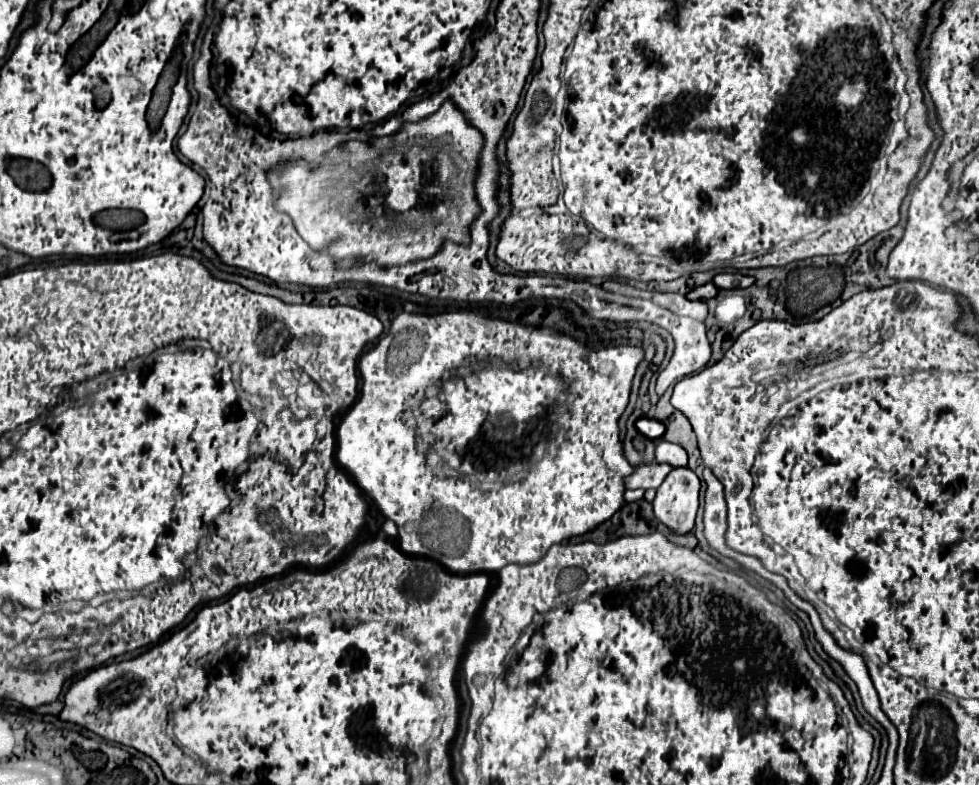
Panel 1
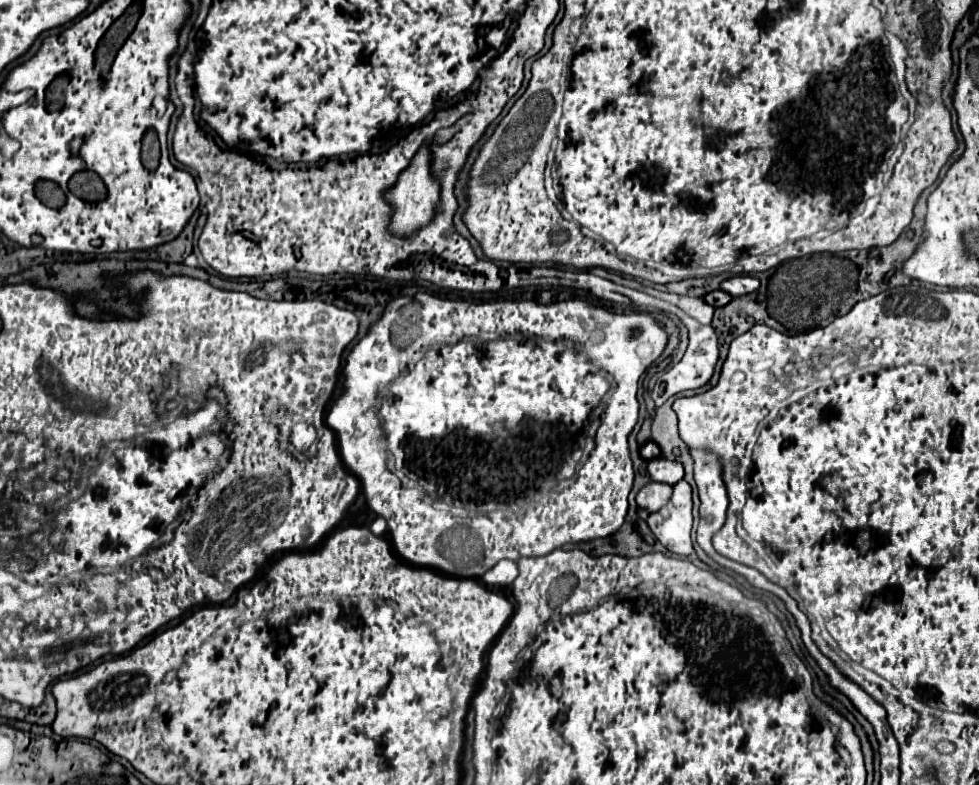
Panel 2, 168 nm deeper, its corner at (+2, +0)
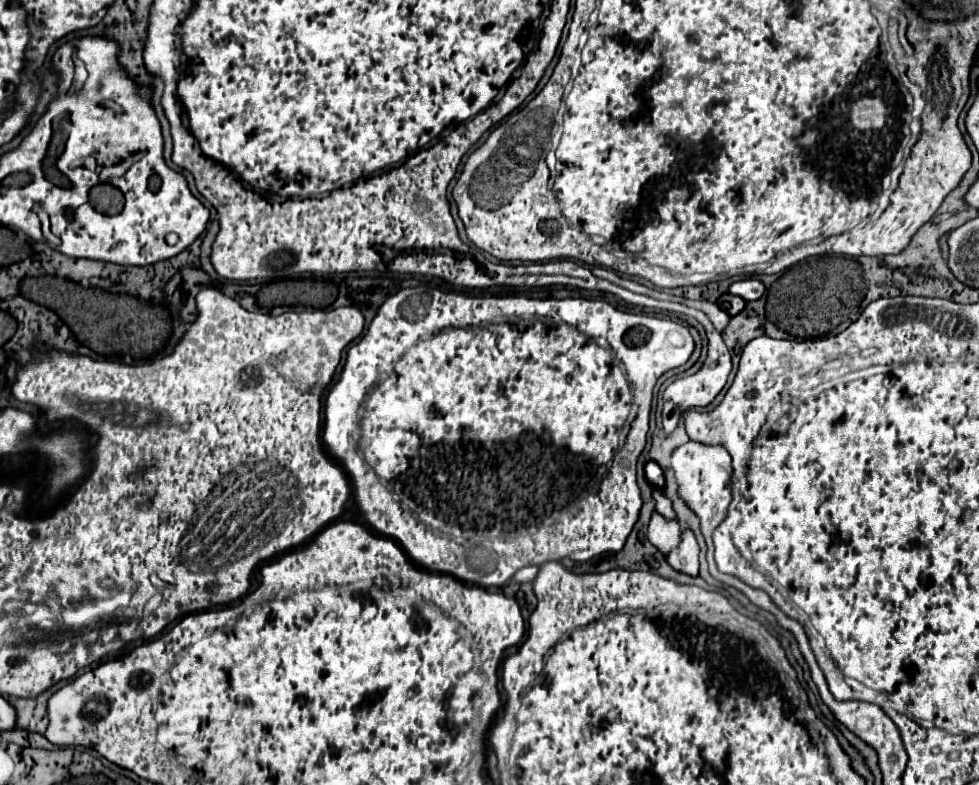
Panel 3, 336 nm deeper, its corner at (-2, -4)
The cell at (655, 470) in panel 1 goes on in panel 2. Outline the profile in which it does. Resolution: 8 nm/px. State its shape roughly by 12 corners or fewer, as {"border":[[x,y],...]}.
{"border":[[648,483],[636,497],[648,513],[662,511],[670,501],[664,483]]}

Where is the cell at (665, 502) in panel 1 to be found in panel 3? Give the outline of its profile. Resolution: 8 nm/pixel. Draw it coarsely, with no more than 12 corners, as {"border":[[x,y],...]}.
{"border":[[692,529],[666,561],[678,571],[698,575],[698,543]]}

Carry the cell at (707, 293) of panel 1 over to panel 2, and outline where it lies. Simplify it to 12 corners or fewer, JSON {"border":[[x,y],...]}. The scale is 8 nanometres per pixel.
{"border":[[718,289],[704,297],[712,307],[724,307],[732,301],[730,293]]}

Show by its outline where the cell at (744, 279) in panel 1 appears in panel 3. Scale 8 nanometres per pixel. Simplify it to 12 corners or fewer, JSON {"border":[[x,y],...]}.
{"border":[[758,279],[730,285],[730,293],[744,301],[756,301],[764,293]]}

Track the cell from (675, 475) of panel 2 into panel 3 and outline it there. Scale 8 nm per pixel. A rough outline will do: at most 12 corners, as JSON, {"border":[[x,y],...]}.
{"border":[[654,487],[658,513],[672,519],[676,515],[672,501],[662,489]]}

